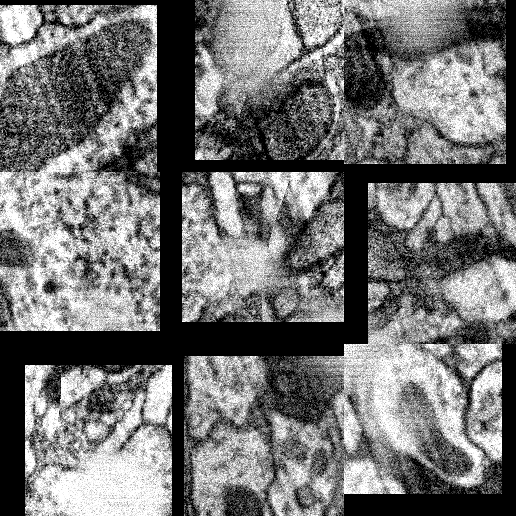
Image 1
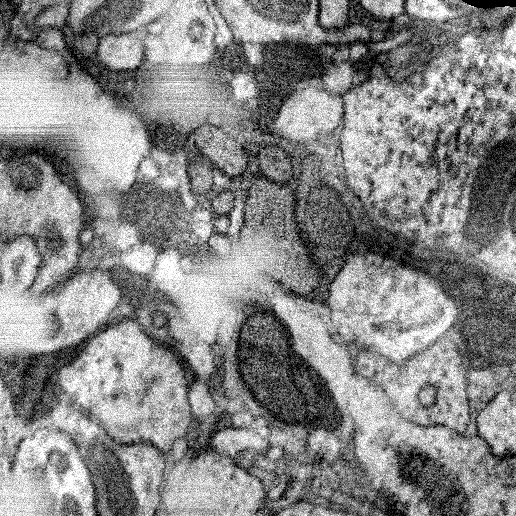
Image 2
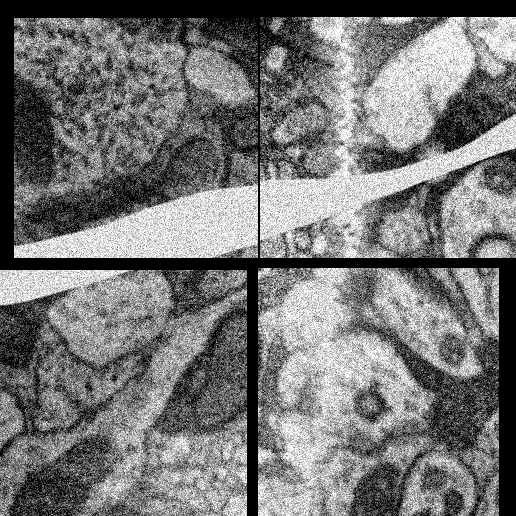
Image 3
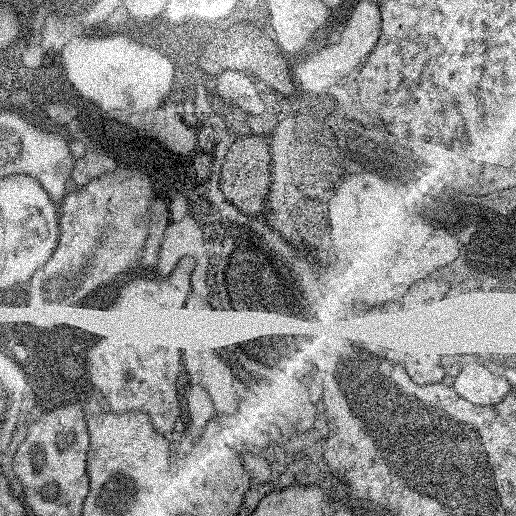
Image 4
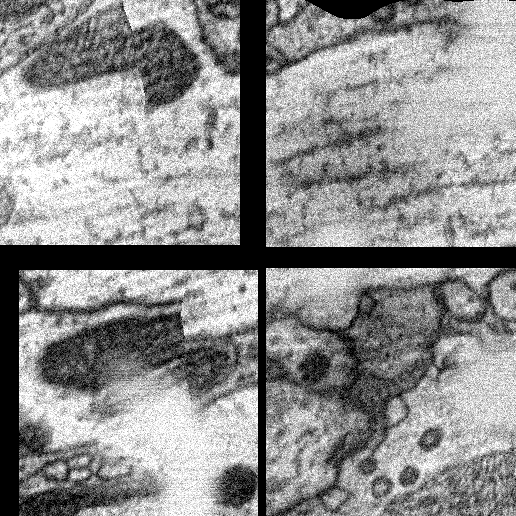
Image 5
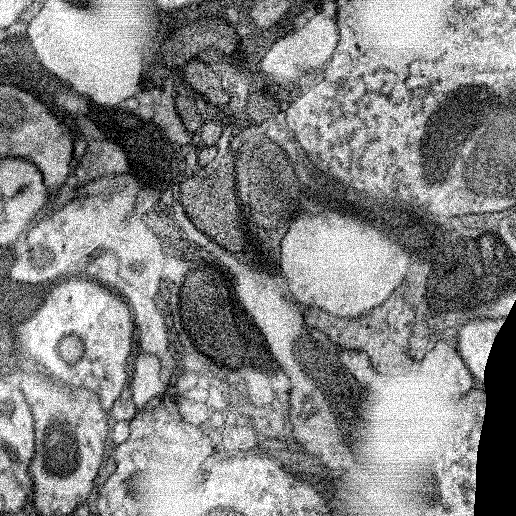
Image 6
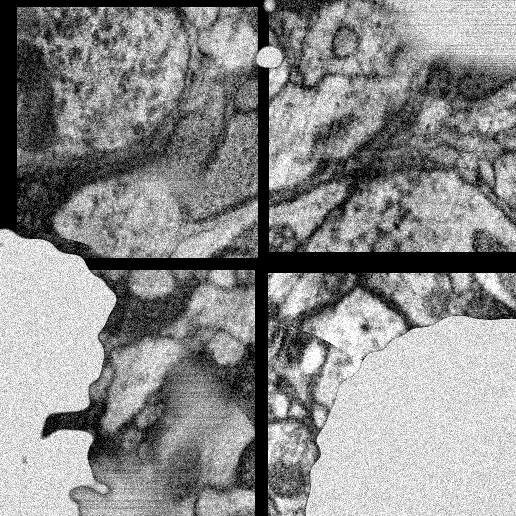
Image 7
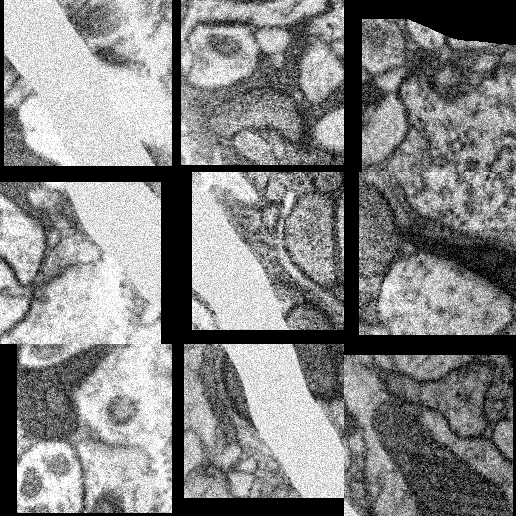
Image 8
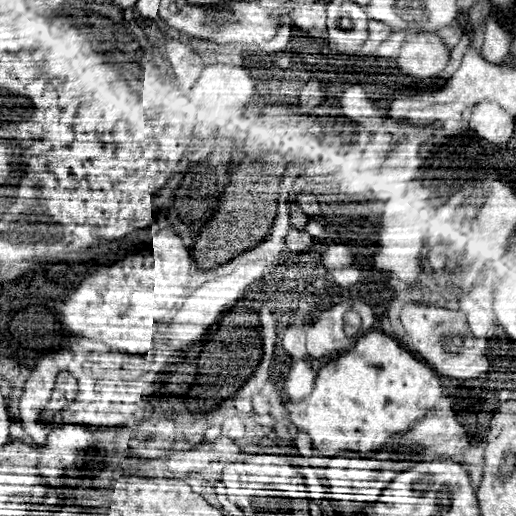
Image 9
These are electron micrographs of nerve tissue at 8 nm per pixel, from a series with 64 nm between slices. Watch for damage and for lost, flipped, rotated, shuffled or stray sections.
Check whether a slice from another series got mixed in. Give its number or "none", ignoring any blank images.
5

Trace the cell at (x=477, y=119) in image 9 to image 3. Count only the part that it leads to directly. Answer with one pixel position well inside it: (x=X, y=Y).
(x=492, y=68)

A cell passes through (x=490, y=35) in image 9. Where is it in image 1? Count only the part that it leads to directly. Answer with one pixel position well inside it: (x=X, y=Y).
(x=494, y=290)

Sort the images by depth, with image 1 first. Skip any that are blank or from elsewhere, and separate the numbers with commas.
1, 4, 8, 6, 3, 2, 7, 9

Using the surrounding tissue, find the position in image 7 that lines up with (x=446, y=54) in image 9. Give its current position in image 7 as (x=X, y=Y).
(x=180, y=279)

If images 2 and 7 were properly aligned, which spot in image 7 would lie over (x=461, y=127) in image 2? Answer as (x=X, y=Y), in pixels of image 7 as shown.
(x=74, y=31)

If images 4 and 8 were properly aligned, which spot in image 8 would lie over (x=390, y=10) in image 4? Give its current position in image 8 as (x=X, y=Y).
(x=423, y=104)

